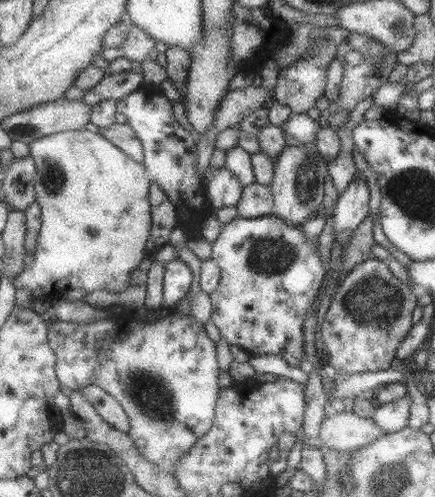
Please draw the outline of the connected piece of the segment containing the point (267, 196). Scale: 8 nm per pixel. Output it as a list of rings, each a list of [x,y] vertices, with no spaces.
[[[257,182],[244,187],[241,202],[237,204],[239,217],[261,218],[275,212],[275,198],[270,185]]]

